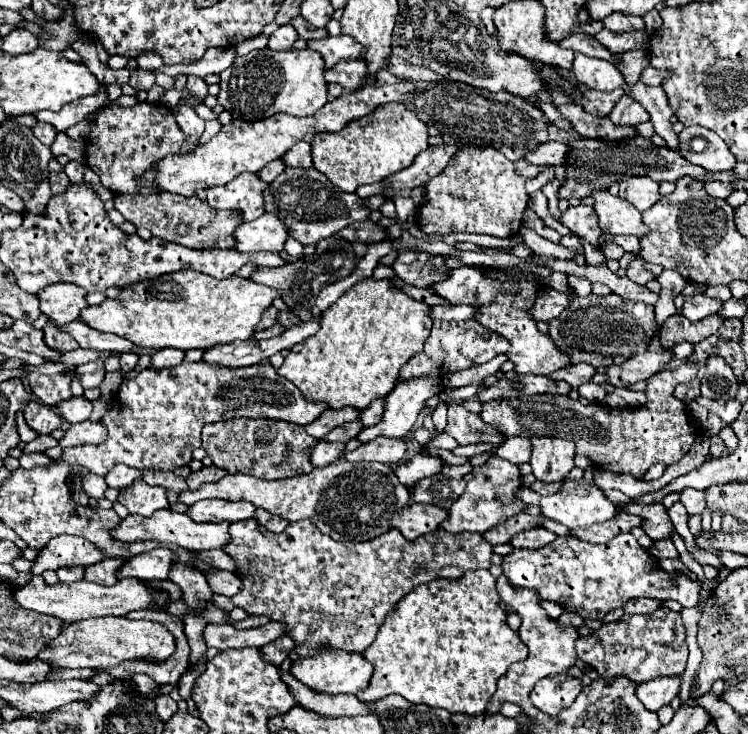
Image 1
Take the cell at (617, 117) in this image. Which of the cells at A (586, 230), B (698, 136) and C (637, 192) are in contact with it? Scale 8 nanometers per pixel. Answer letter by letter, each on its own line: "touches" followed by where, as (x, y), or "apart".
A: apart
B: apart
C: apart

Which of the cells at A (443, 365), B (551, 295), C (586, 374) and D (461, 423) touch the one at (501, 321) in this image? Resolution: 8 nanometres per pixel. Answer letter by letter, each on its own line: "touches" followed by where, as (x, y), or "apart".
A: touches (496, 332)
B: touches (531, 307)
C: touches (559, 369)
D: apart

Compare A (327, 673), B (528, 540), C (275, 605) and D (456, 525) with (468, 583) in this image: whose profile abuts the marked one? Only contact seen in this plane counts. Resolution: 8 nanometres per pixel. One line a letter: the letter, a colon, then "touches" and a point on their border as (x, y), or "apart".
A: touches (371, 674)
B: apart
C: touches (412, 591)
D: apart

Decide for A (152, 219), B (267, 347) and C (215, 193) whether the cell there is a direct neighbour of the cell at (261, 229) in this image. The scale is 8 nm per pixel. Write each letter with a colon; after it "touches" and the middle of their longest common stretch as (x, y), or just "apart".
A: touches (234, 235)
B: apart
C: touches (255, 218)

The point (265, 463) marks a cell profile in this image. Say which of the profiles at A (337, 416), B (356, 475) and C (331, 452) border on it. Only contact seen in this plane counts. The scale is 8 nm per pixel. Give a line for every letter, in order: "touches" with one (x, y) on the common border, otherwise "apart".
A: touches (309, 434)
B: touches (270, 479)
C: touches (310, 455)

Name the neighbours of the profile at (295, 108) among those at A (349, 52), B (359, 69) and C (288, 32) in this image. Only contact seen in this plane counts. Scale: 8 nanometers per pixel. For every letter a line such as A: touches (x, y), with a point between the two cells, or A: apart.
A: touches (318, 54)
B: touches (324, 76)
C: touches (278, 50)

